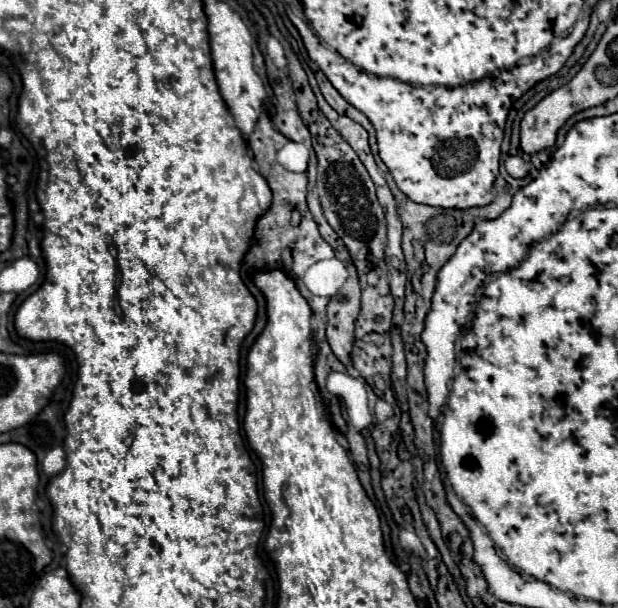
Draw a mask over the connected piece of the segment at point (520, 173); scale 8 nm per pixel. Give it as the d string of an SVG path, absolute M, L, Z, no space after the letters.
M509 155L505 161L505 169L514 178L525 177L531 169L531 163L524 160L522 156Z

